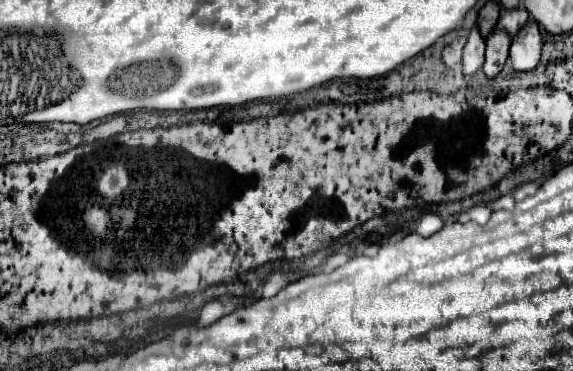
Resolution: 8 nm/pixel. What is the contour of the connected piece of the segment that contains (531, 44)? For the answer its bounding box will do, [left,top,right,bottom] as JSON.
[511,19,541,71]

